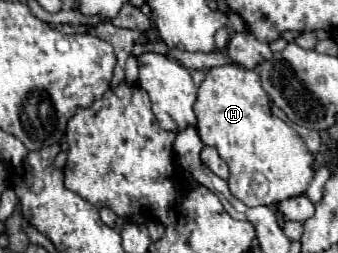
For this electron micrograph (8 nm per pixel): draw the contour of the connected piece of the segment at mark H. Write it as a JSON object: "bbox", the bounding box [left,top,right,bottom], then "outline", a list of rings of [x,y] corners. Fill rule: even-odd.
{"bbox":[193,65,315,207],"outline":[[[239,65],[209,69],[199,85],[193,111],[203,145],[215,147],[229,165],[229,189],[247,207],[271,207],[307,191],[315,175],[315,157],[299,133],[271,113],[257,71]]]}

